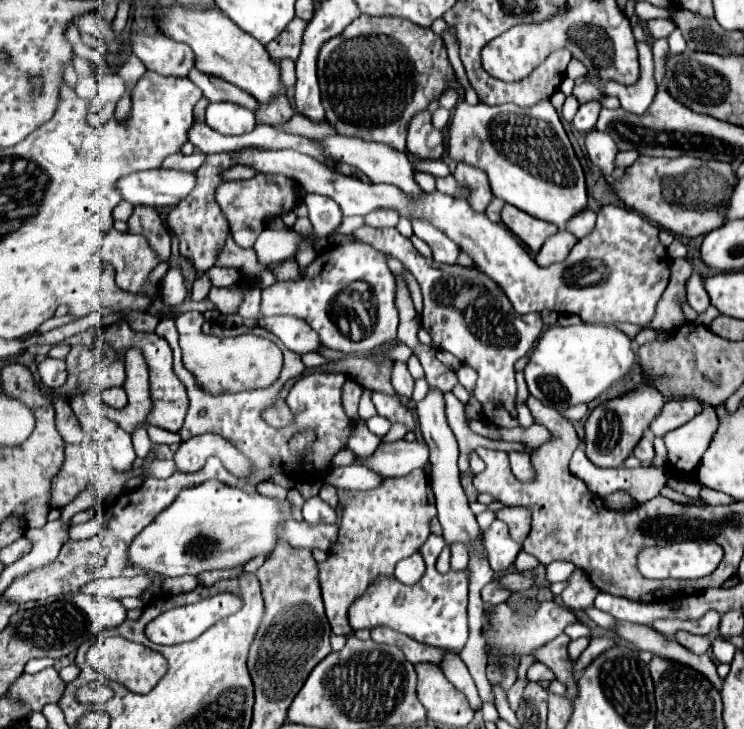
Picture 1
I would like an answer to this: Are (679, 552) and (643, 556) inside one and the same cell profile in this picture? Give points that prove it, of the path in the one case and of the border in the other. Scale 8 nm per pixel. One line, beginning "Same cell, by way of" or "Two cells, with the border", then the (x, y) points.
Same cell, by way of (661, 559)

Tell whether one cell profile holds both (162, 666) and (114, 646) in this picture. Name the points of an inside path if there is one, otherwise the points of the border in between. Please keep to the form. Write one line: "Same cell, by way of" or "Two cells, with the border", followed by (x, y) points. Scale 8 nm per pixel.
Same cell, by way of (147, 663)

